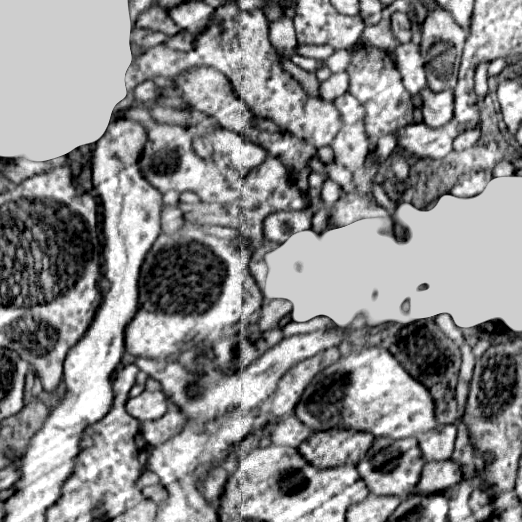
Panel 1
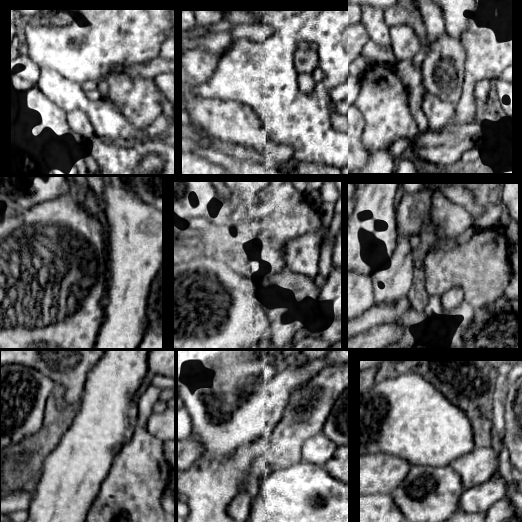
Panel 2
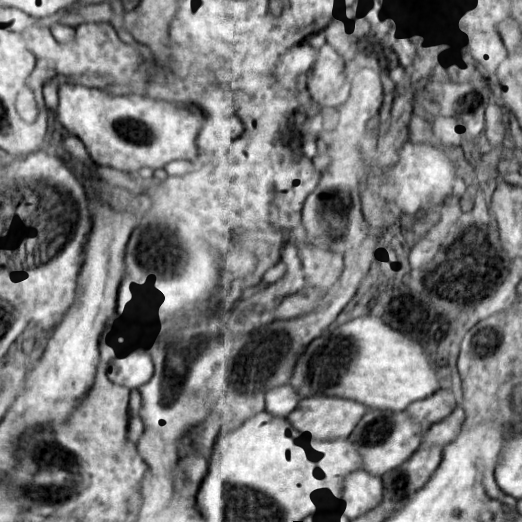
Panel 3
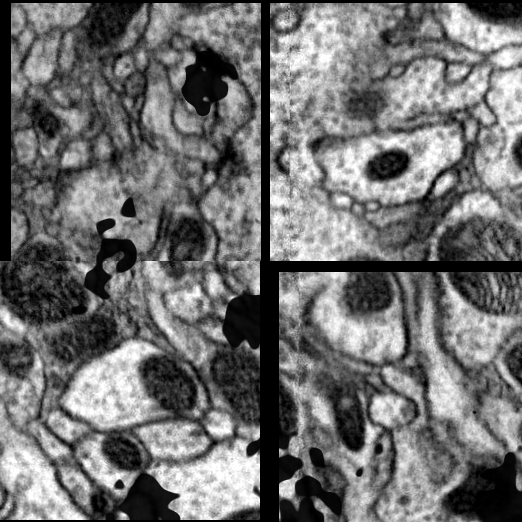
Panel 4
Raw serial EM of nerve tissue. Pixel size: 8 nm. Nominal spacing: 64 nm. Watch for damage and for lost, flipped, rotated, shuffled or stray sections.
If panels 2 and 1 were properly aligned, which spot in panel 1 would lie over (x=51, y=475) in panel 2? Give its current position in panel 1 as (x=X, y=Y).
(x=30, y=454)

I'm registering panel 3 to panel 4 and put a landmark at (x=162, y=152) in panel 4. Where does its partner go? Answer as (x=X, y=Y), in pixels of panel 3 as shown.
(x=359, y=125)

